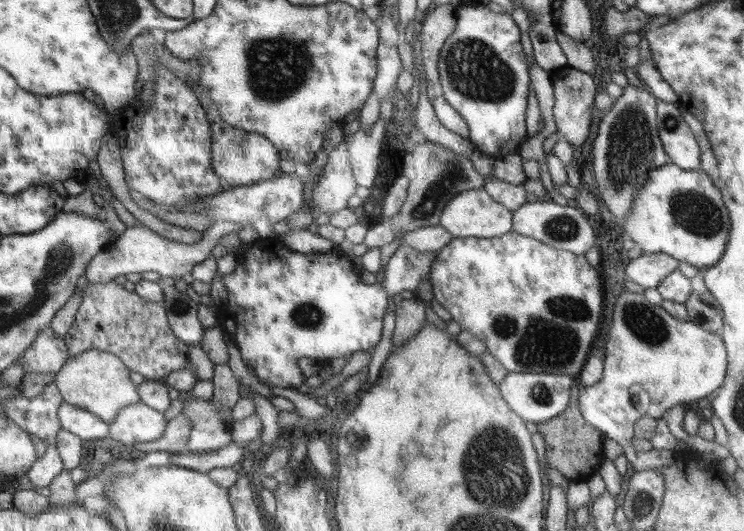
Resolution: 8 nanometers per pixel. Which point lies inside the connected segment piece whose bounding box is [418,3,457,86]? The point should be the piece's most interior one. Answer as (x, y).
(439, 23)

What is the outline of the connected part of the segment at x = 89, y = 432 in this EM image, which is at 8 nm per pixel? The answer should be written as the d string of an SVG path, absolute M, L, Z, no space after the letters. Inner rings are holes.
M65 400L58 415L62 428L69 430L82 440L94 440L109 435L109 424L91 412L67 404Z

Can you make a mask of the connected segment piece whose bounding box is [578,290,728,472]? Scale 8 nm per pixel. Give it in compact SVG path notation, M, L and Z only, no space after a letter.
M623 290L612 308L602 378L592 386L581 387L578 396L579 410L588 424L622 446L631 471L666 468L672 466L677 459L676 451L636 451L632 445L632 438L635 437L634 425L642 417L660 419L666 411L684 403L707 403L714 390L720 389L724 384L727 366L728 350L720 334L708 331L690 320L676 318L660 305L650 303L644 293Z

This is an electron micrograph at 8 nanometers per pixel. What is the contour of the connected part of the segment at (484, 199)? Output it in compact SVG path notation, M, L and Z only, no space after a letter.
M470 189L457 194L446 204L439 216L439 224L453 238L494 238L512 232L514 226L513 211L494 201L483 189Z

